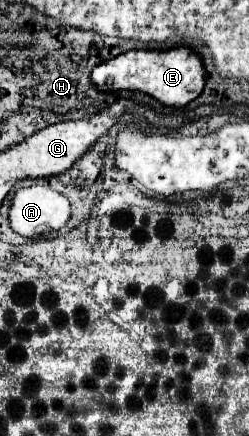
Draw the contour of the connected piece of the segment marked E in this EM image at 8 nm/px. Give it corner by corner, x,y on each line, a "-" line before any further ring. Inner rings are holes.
169,49
169,51
127,51
109,61
99,63
91,71
91,83
99,91
139,91
151,95
161,105
167,107
185,107
191,103
205,85
205,69
201,59
185,49

